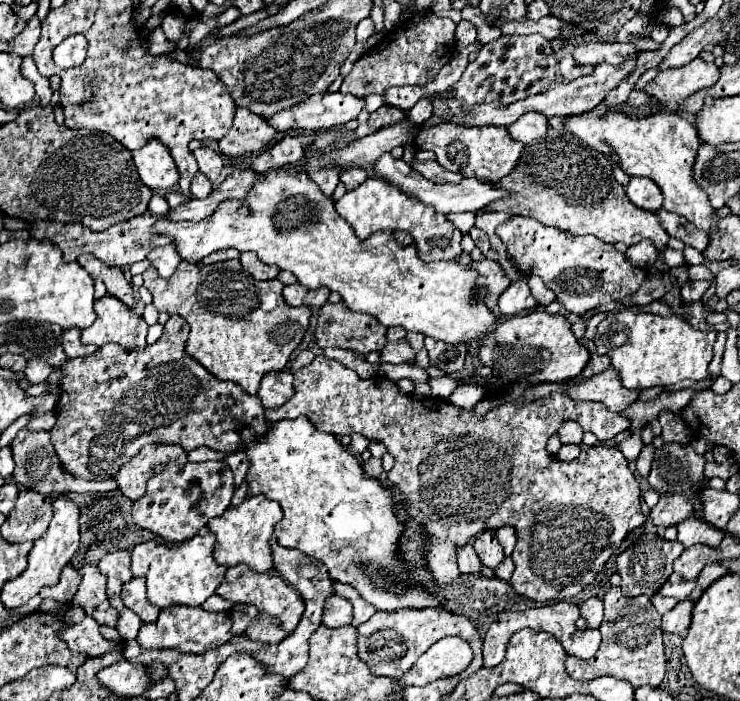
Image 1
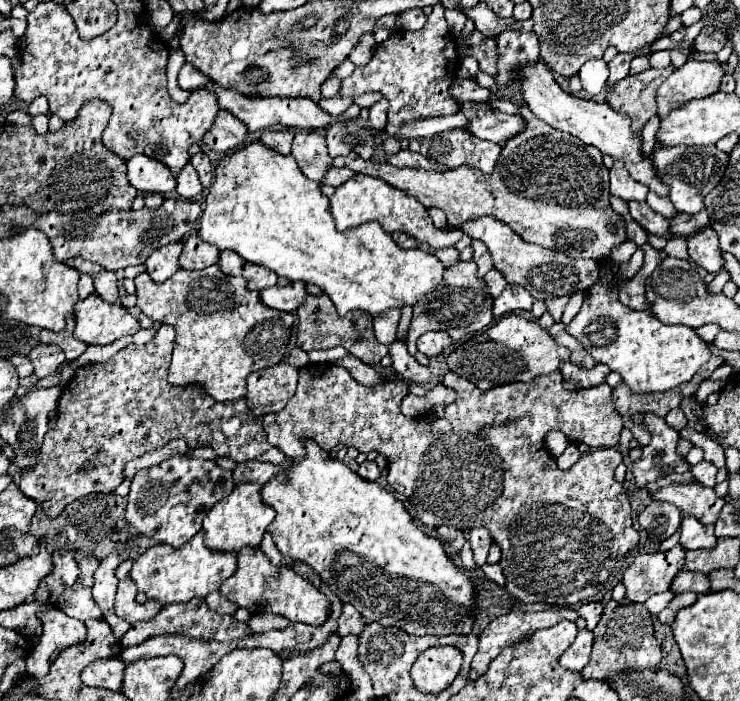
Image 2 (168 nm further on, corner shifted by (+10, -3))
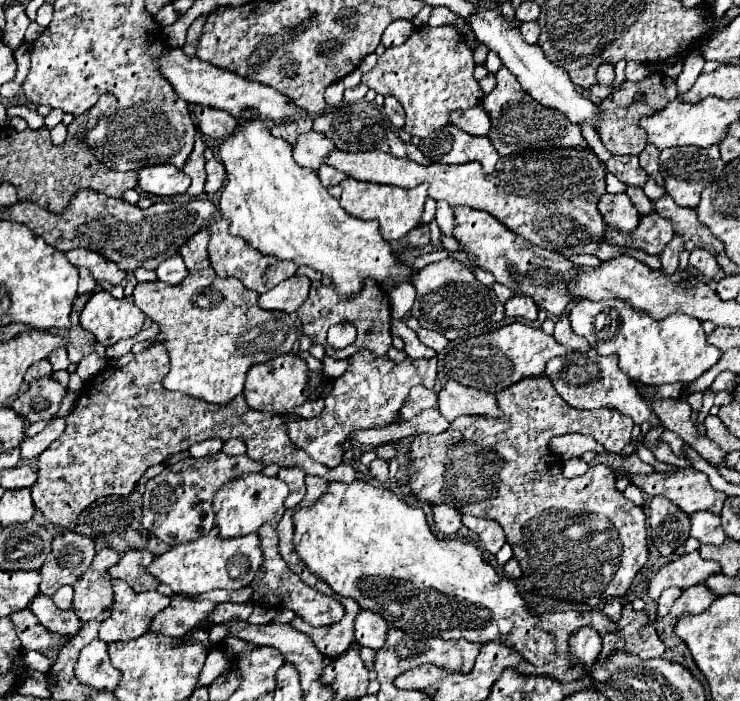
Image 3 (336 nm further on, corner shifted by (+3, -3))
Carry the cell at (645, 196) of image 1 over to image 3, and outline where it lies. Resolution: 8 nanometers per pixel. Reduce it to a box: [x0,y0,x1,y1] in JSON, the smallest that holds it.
[605,155,647,187]

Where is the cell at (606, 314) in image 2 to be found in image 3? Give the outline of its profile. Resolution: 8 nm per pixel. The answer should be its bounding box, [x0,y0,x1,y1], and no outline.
[569,299,721,385]

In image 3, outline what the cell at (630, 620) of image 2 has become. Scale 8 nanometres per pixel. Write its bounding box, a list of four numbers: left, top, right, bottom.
[599,603,665,661]

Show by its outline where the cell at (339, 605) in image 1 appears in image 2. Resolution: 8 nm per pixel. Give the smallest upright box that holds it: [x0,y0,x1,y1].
[338,603,364,637]

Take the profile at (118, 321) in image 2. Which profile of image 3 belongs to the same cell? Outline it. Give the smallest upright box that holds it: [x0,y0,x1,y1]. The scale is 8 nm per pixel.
[81,291,145,347]

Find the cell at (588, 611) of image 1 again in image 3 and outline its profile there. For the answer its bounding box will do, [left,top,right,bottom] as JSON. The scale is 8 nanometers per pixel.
[603,599,623,621]

